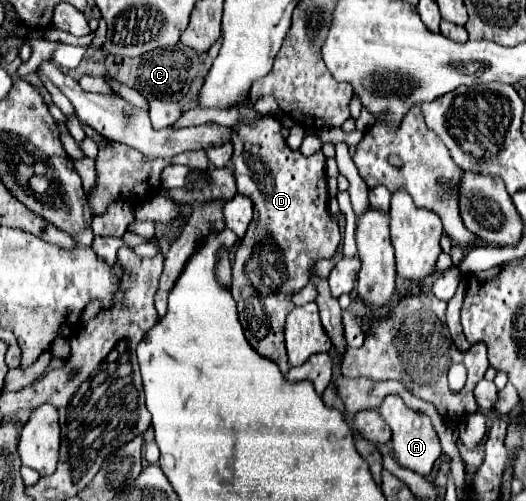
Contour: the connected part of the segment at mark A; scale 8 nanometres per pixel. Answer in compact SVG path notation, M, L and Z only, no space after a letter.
M386 396L382 406L378 408L380 416L386 420L386 424L392 428L392 450L396 454L396 460L400 466L410 468L422 476L430 474L434 462L438 460L438 456L442 454L440 450L440 440L428 420L428 416L410 410L400 396Z

